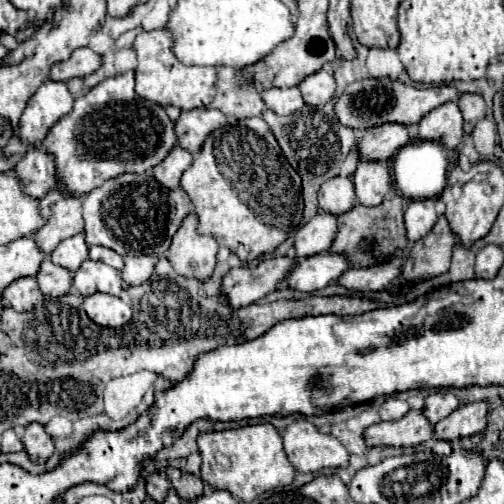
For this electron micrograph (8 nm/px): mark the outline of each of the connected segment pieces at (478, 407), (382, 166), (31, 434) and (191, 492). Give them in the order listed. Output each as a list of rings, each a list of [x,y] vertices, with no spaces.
[[[474,402],[474,404],[464,404],[456,408],[448,418],[440,420],[434,426],[434,438],[436,440],[456,440],[456,438],[466,438],[472,434],[478,434],[486,428],[488,420],[488,404],[484,402]]]
[[[360,160],[354,172],[354,188],[360,204],[364,206],[380,204],[392,188],[392,174],[388,162]]]
[[[42,424],[26,426],[22,442],[24,442],[24,448],[26,448],[26,452],[34,464],[44,464],[54,452],[54,442],[46,434]]]
[[[172,466],[166,468],[166,474],[182,500],[194,500],[196,496],[200,496],[204,492],[204,484],[202,484],[200,476],[182,472],[182,470],[172,468]]]

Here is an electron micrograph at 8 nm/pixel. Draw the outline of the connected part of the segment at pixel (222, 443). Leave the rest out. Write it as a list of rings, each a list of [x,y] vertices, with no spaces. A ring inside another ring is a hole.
[[[272,424],[242,426],[222,432],[200,432],[198,448],[202,454],[202,480],[210,488],[224,488],[242,502],[252,502],[262,492],[286,486],[294,480],[294,466],[288,462],[282,436]]]

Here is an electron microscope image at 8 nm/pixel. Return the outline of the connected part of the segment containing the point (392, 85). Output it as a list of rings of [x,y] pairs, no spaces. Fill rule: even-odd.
[[[366,78],[360,82],[348,84],[344,94],[336,102],[336,114],[338,114],[338,120],[350,128],[372,128],[376,124],[386,124],[386,122],[412,126],[420,122],[420,118],[426,116],[432,108],[456,98],[458,98],[458,90],[450,84],[414,88],[390,78]]]

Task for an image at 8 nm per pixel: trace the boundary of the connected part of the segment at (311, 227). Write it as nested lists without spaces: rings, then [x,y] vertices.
[[[318,212],[308,224],[304,224],[298,232],[296,232],[296,256],[298,258],[308,258],[320,252],[326,252],[338,232],[338,224],[336,224],[336,216],[330,212]]]

